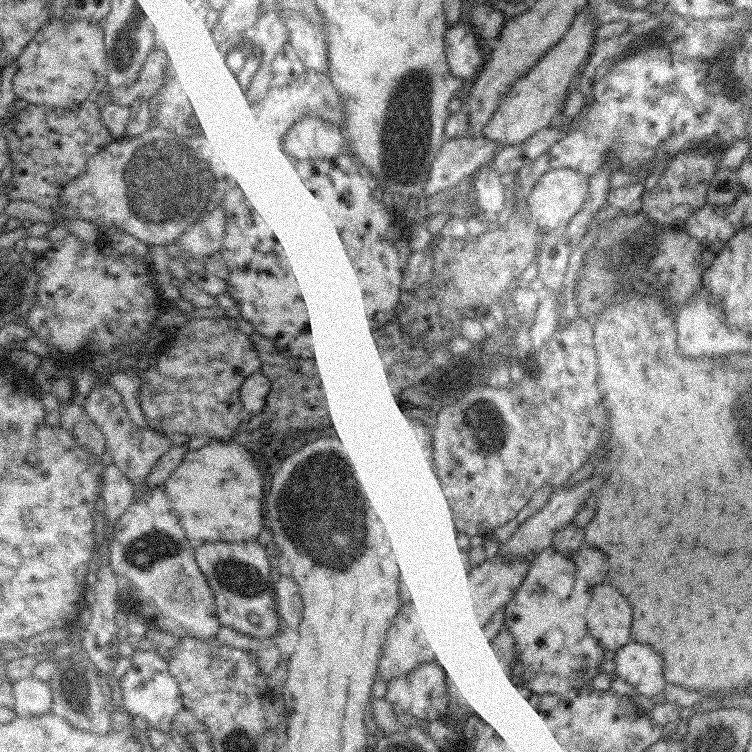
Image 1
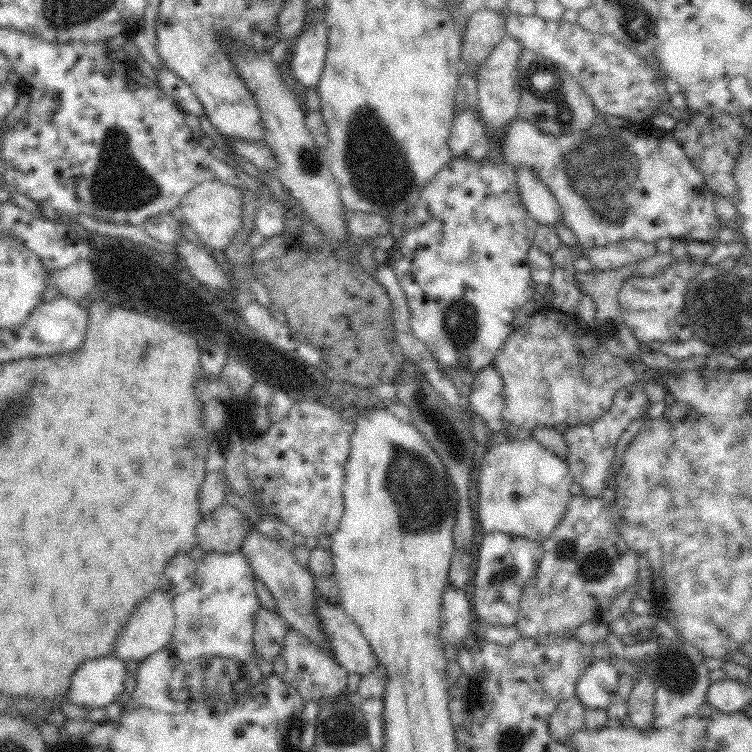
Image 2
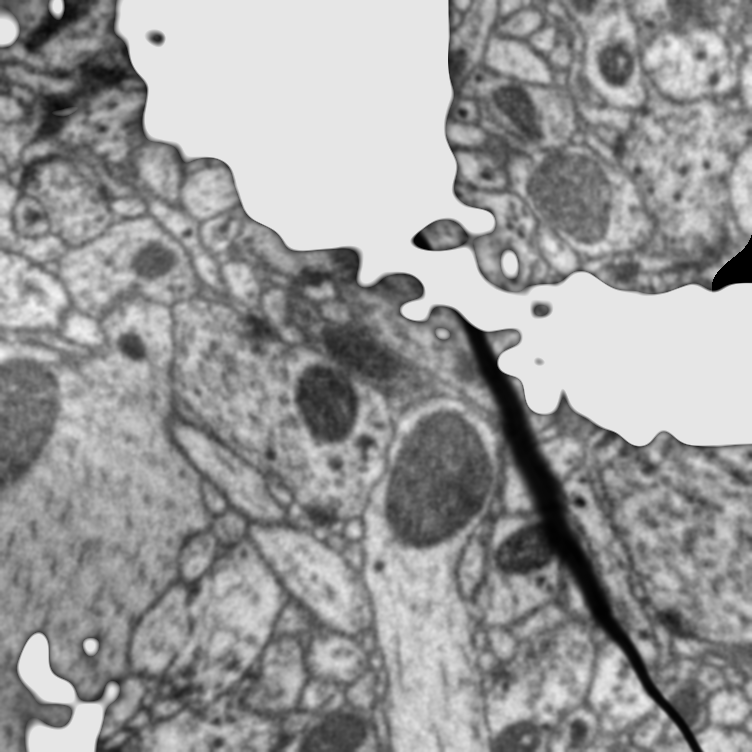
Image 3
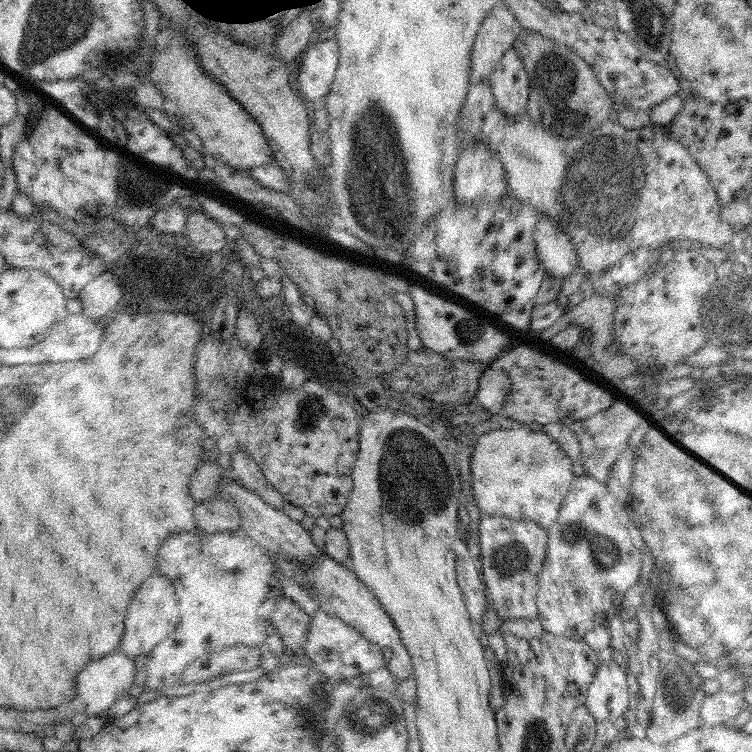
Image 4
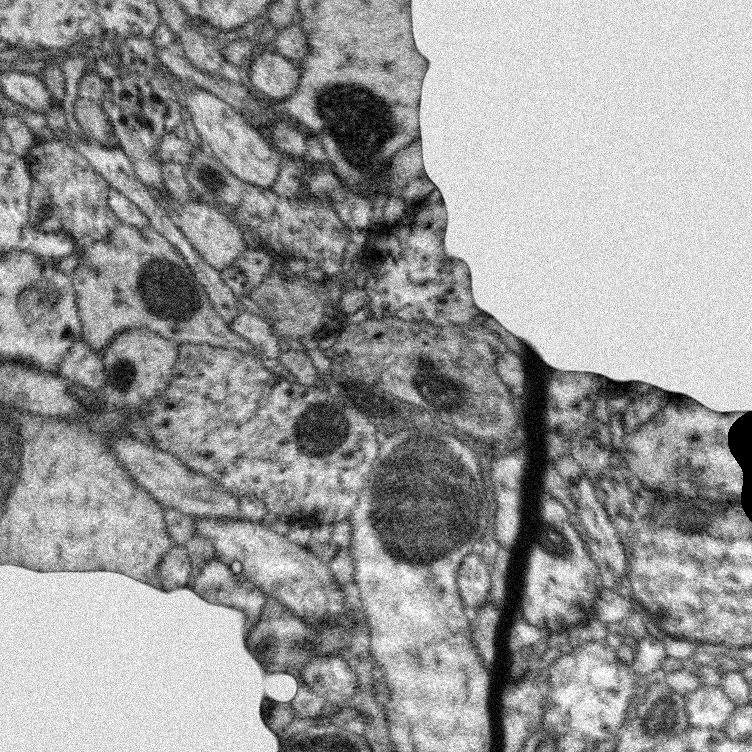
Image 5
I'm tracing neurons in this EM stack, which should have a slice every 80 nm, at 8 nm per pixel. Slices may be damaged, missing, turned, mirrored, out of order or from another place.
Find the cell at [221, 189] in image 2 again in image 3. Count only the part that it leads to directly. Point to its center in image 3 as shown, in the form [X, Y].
[215, 193]

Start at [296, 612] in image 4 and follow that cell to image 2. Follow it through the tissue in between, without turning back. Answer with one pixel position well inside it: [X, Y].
[271, 630]

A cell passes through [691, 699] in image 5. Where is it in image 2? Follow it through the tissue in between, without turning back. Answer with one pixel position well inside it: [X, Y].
[728, 697]

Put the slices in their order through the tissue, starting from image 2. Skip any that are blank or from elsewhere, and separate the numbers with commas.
2, 4, 1, 3, 5

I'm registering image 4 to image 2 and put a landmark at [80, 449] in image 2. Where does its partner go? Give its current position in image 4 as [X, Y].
[69, 434]

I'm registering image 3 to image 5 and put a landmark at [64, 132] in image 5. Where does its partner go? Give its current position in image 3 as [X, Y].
[58, 148]

